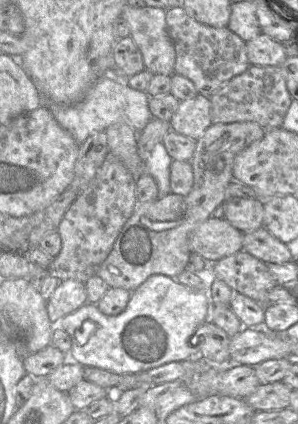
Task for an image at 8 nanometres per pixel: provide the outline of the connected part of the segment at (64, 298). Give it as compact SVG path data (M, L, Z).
M73 279L60 281L46 302L49 320L54 324L88 302L85 285Z

